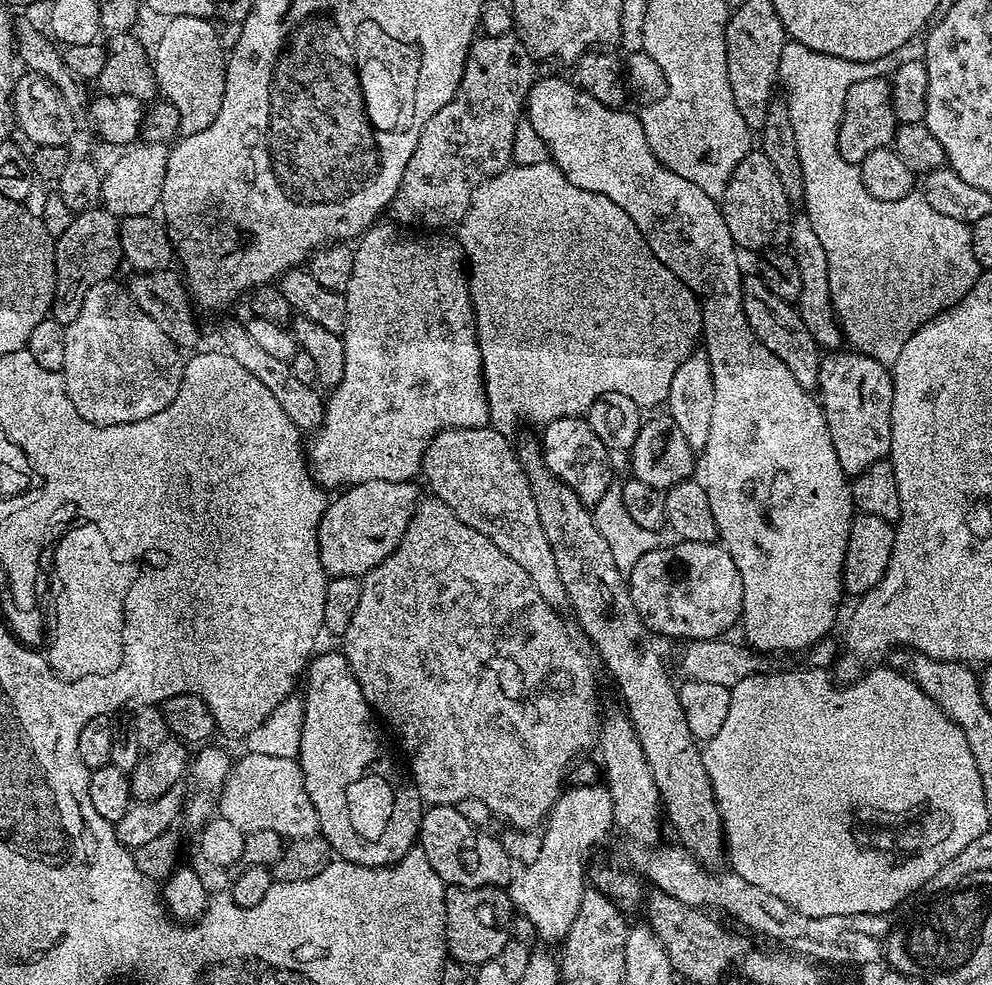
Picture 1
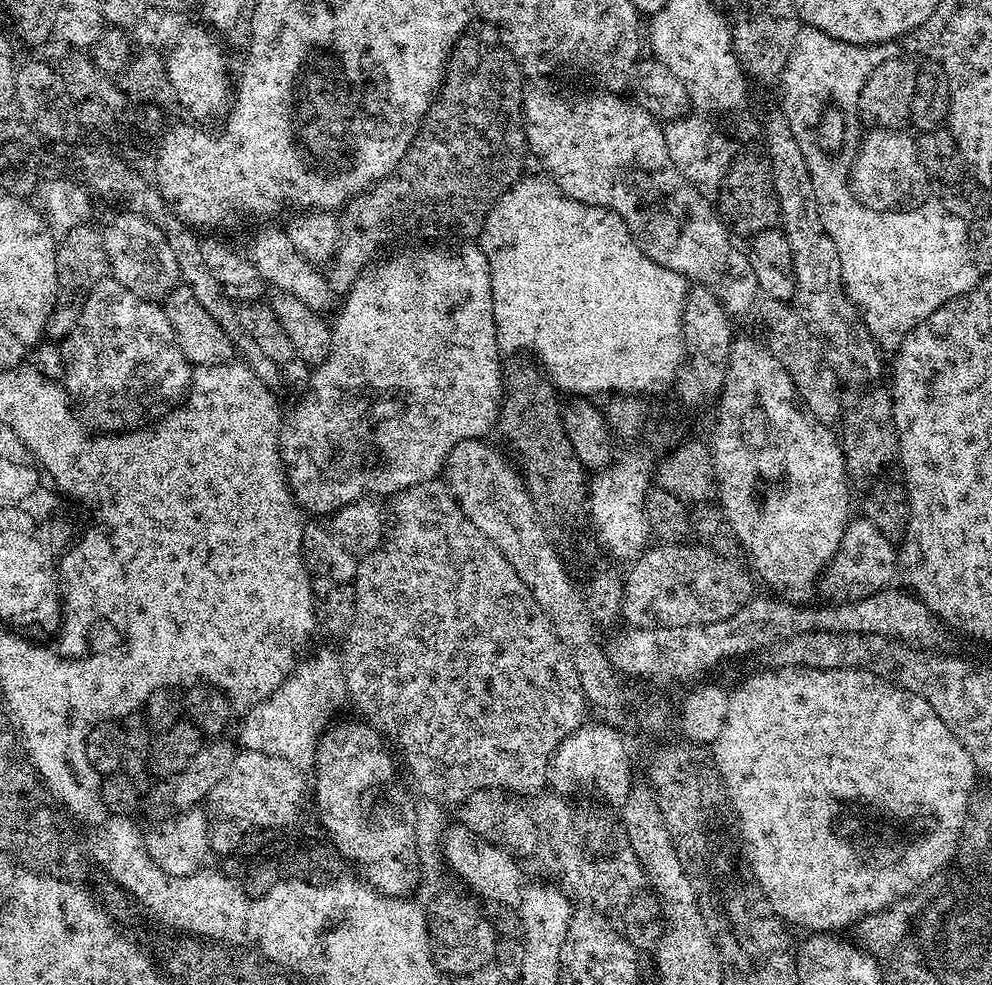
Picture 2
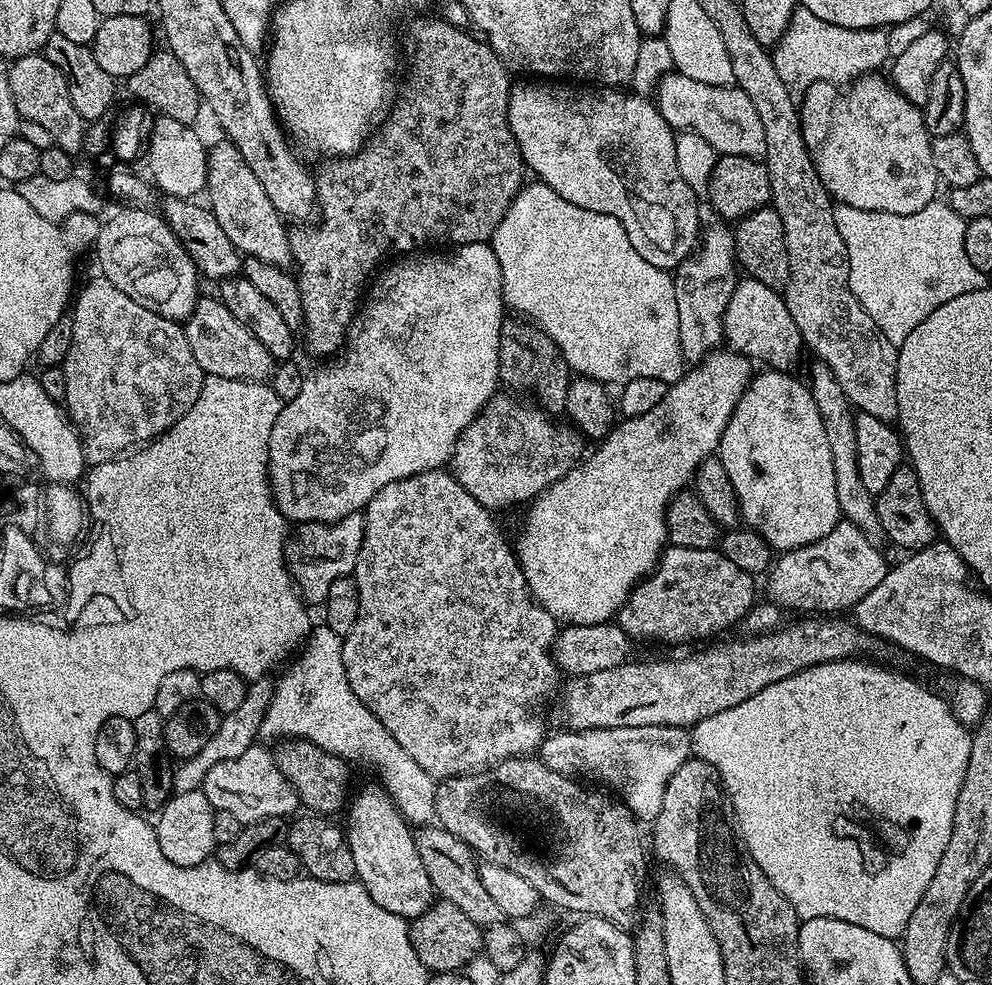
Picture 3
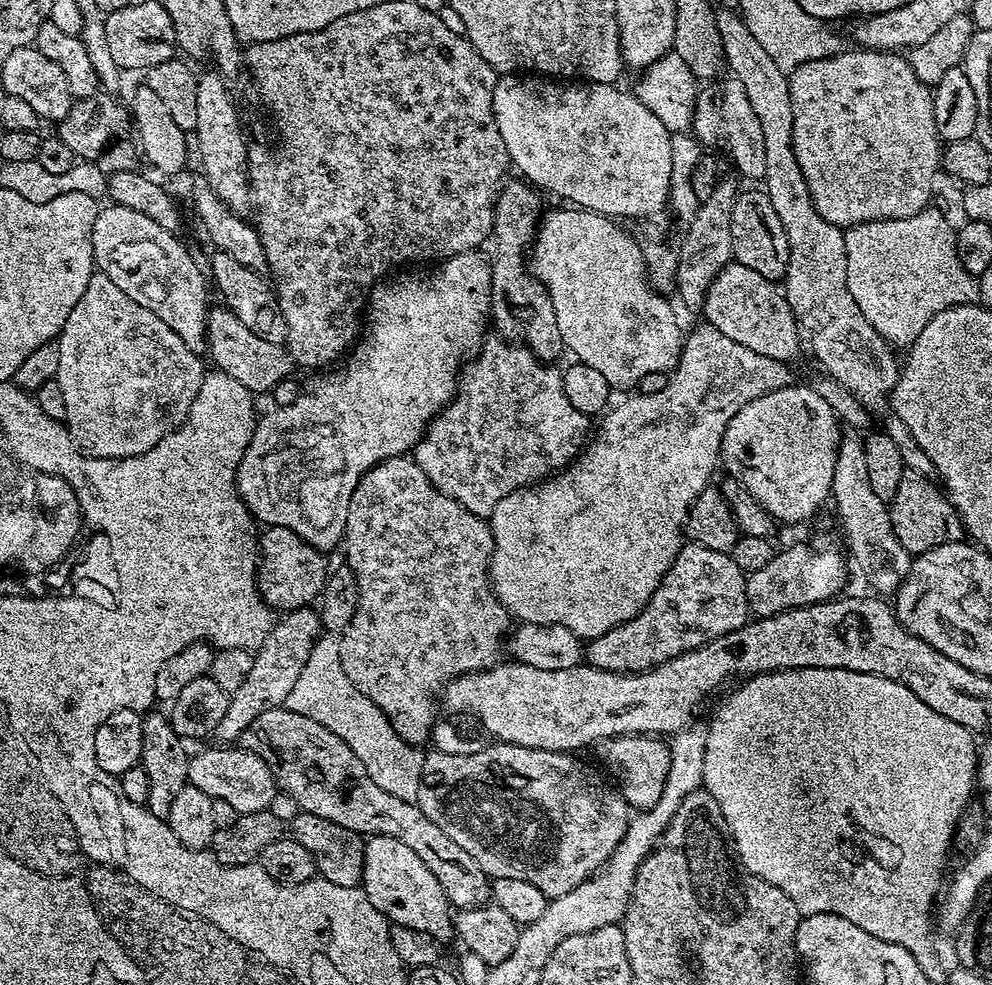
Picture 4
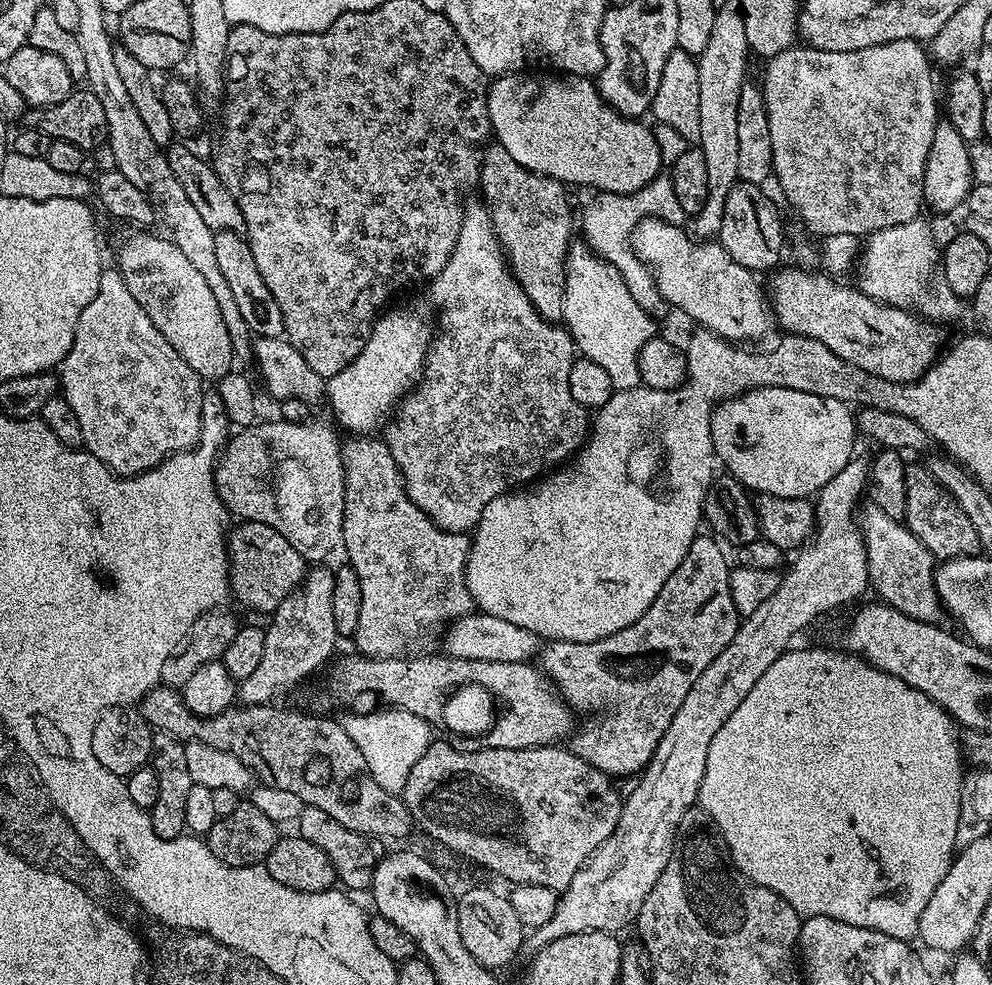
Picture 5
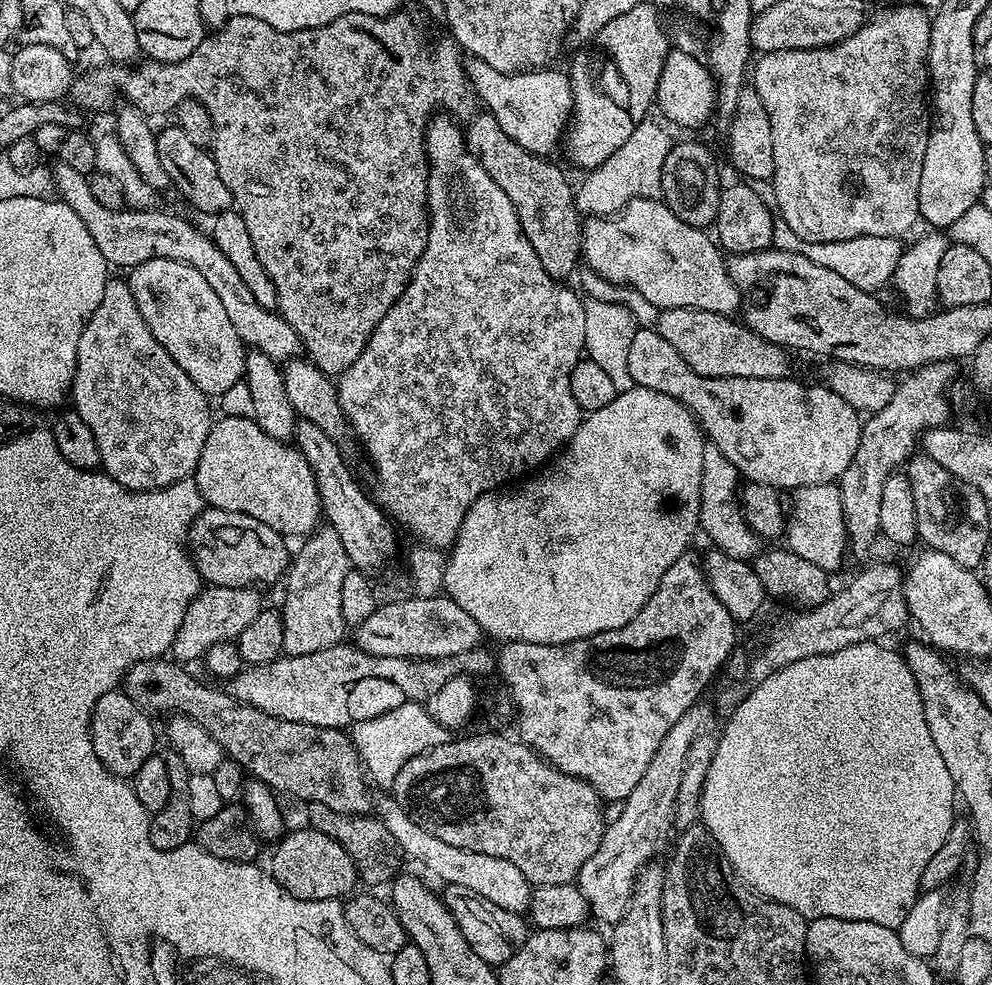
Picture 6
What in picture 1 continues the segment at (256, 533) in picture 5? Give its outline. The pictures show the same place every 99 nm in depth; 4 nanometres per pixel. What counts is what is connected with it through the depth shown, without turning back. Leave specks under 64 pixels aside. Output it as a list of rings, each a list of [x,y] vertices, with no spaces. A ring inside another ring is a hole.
[[[371,480],[345,487],[337,500],[329,503],[322,514],[322,522],[316,531],[318,554],[329,577],[354,576],[362,578],[374,566],[378,566],[402,542],[406,526],[416,512],[422,493],[411,480],[382,482]]]

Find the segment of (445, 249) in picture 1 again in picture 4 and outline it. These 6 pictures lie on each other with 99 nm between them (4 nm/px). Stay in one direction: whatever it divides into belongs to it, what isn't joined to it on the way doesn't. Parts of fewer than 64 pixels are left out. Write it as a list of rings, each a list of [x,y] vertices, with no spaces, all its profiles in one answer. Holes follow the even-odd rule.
[[[476,250],[463,252],[448,260],[439,261],[433,267],[436,268],[433,272],[424,272],[421,276],[400,276],[397,280],[385,278],[374,285],[368,297],[367,307],[370,311],[366,316],[366,327],[363,329],[358,343],[351,349],[350,355],[343,361],[344,368],[336,366],[323,374],[313,375],[316,377],[309,384],[303,385],[303,394],[298,398],[298,402],[273,407],[271,409],[273,412],[268,412],[265,416],[263,413],[257,419],[256,429],[250,438],[250,446],[246,446],[246,450],[242,454],[242,462],[236,471],[236,489],[242,502],[252,511],[253,517],[261,525],[286,526],[286,530],[294,530],[294,534],[298,534],[298,538],[302,538],[310,546],[321,550],[329,550],[328,548],[334,547],[335,544],[337,547],[341,543],[346,526],[346,514],[350,514],[350,500],[354,498],[354,490],[358,486],[358,482],[375,464],[380,464],[383,460],[389,460],[395,456],[411,453],[415,449],[416,443],[424,439],[424,434],[428,431],[428,425],[431,424],[432,419],[456,395],[462,371],[462,361],[469,354],[479,352],[485,343],[484,327],[488,324],[488,303],[494,300],[494,293],[492,291],[492,266],[489,257],[487,255],[485,257],[479,256],[480,254]]]

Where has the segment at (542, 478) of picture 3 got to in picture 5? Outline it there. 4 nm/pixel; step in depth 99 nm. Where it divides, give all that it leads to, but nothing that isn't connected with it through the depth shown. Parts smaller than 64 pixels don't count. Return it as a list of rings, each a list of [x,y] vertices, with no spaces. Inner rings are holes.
[[[469,203],[465,207],[458,242],[444,269],[431,280],[430,288],[432,288],[432,300],[436,303],[437,310],[440,311],[440,332],[438,328],[424,357],[424,375],[420,377],[416,387],[400,401],[394,412],[396,424],[387,425],[388,433],[382,436],[382,440],[400,468],[404,488],[408,491],[408,496],[414,502],[414,506],[422,509],[444,532],[467,533],[475,529],[482,510],[486,510],[491,500],[545,475],[549,470],[563,465],[565,461],[575,456],[583,448],[584,441],[588,439],[590,412],[578,402],[574,402],[574,394],[570,394],[570,366],[578,358],[576,344],[571,334],[568,333],[567,327],[544,320],[542,314],[534,310],[530,298],[526,298],[522,286],[512,275],[512,270],[506,263],[504,250],[500,247],[500,240],[496,237],[487,204]]]

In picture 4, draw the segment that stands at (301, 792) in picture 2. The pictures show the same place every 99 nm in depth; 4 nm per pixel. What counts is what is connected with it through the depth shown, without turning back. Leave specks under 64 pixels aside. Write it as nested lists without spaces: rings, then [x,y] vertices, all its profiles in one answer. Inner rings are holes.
[[[216,746],[204,748],[188,761],[188,783],[198,786],[202,794],[211,800],[221,800],[234,806],[238,814],[266,812],[273,807],[272,799],[278,796],[276,779],[270,774],[270,766],[258,758],[258,754],[239,746]]]

